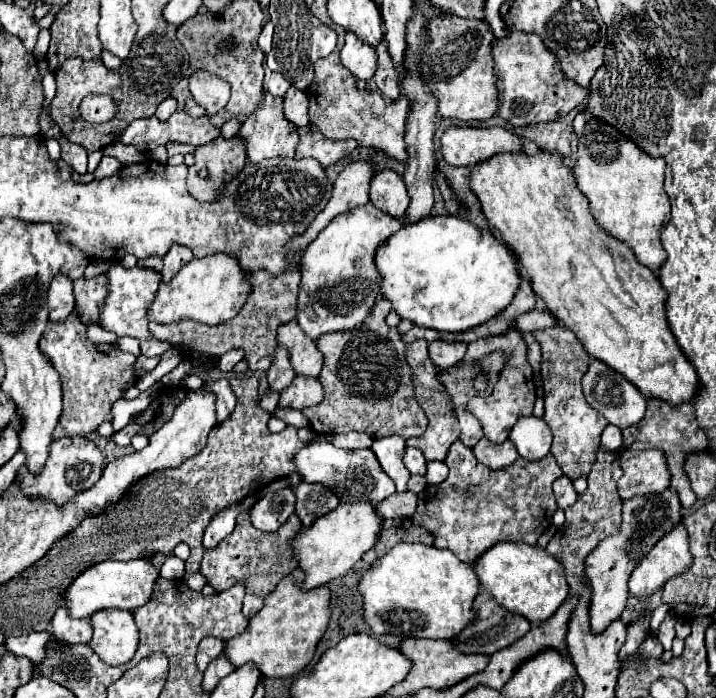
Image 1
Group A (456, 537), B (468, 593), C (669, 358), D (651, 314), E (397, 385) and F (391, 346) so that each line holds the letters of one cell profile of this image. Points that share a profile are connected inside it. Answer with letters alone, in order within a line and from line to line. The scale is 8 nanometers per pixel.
A
B
C D
E F

